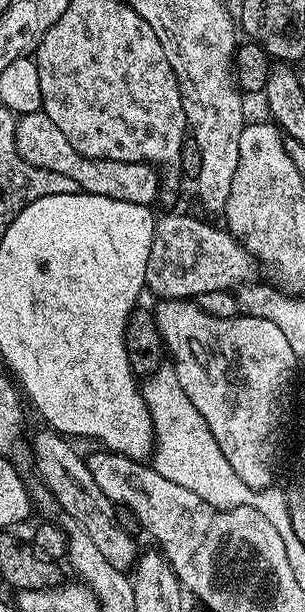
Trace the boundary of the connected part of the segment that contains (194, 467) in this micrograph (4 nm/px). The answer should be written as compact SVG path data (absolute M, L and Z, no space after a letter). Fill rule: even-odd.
M164 362L159 369L143 381L144 401L150 410L152 419L152 435L154 451L150 457L151 467L155 468L162 478L170 478L178 486L186 486L186 490L194 490L198 498L210 502L215 508L253 508L258 510L274 524L288 524L288 501L283 487L255 489L246 486L238 474L234 474L234 466L226 462L226 454L214 442L214 434L210 434L210 426L206 426L206 418L198 414L194 402L186 398L186 390L182 390L182 382L178 382L176 371L171 363Z

